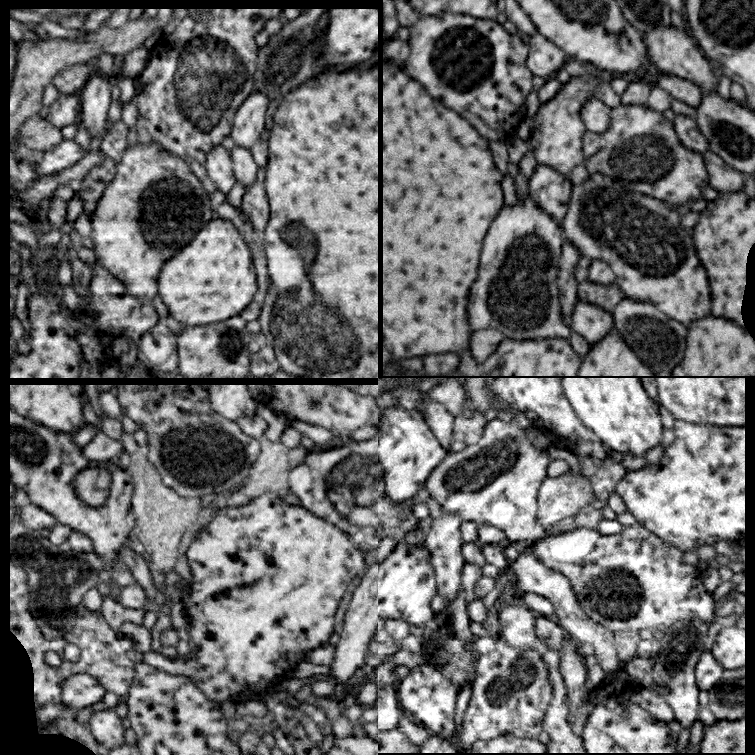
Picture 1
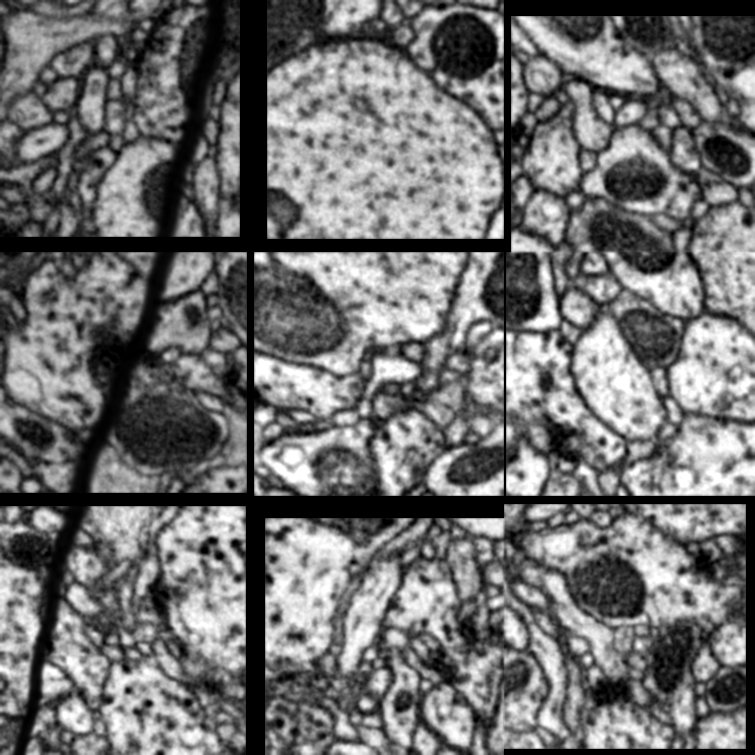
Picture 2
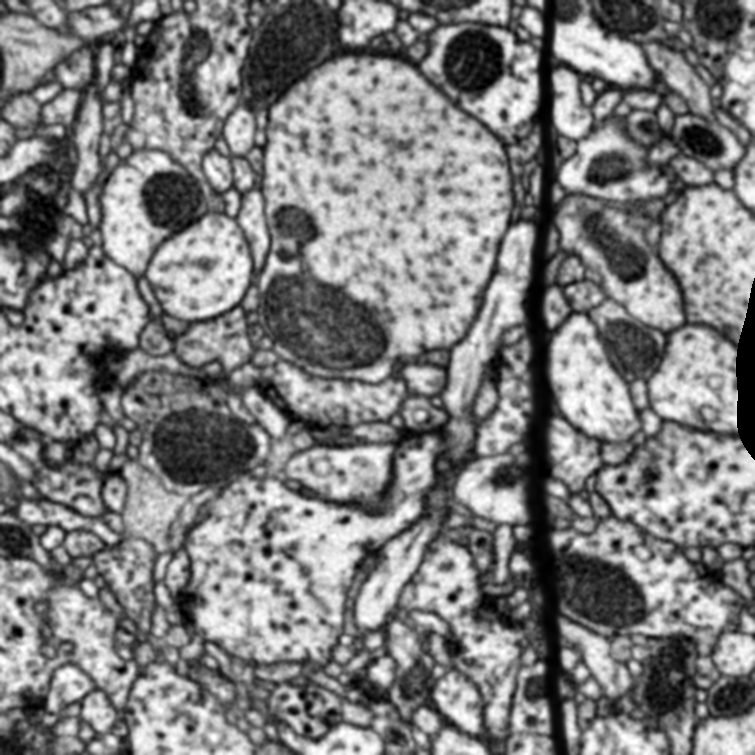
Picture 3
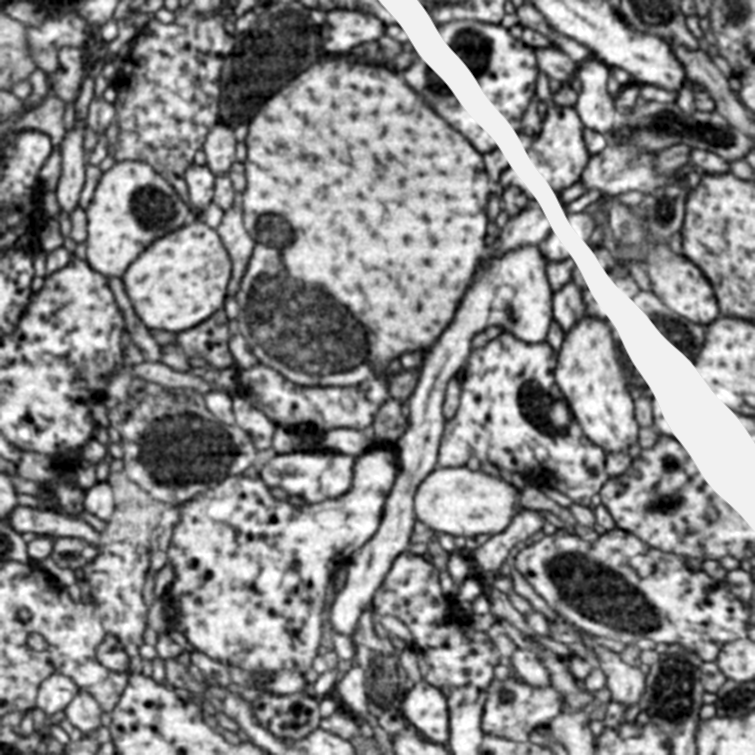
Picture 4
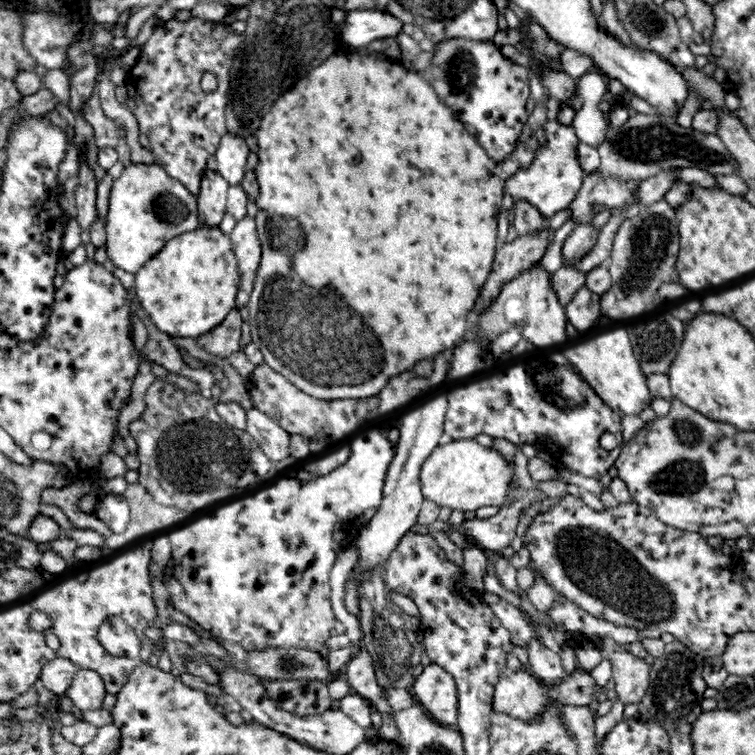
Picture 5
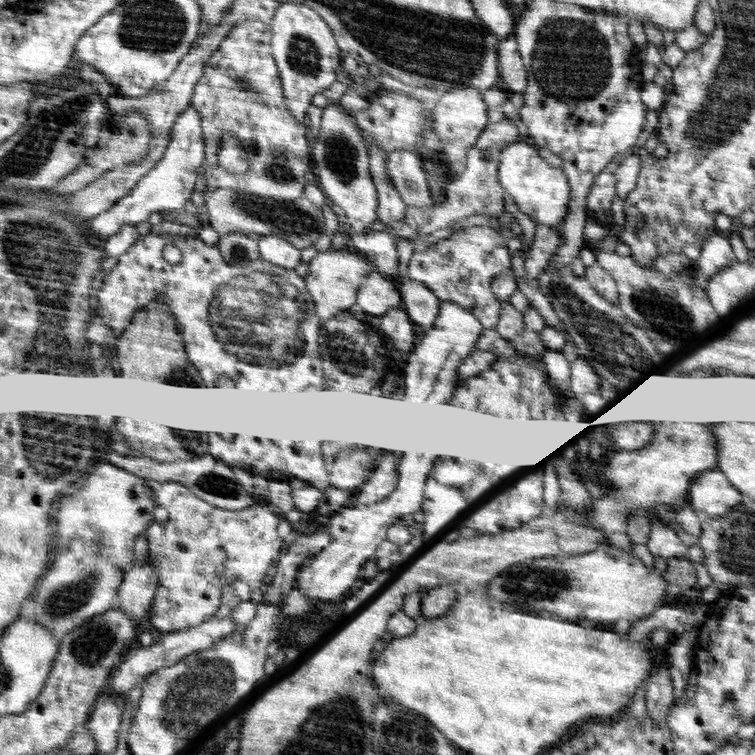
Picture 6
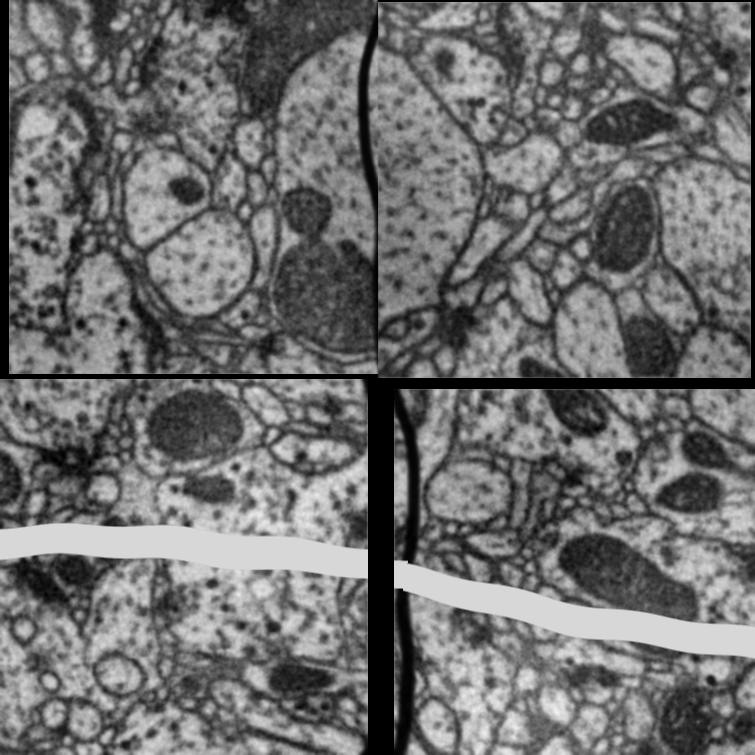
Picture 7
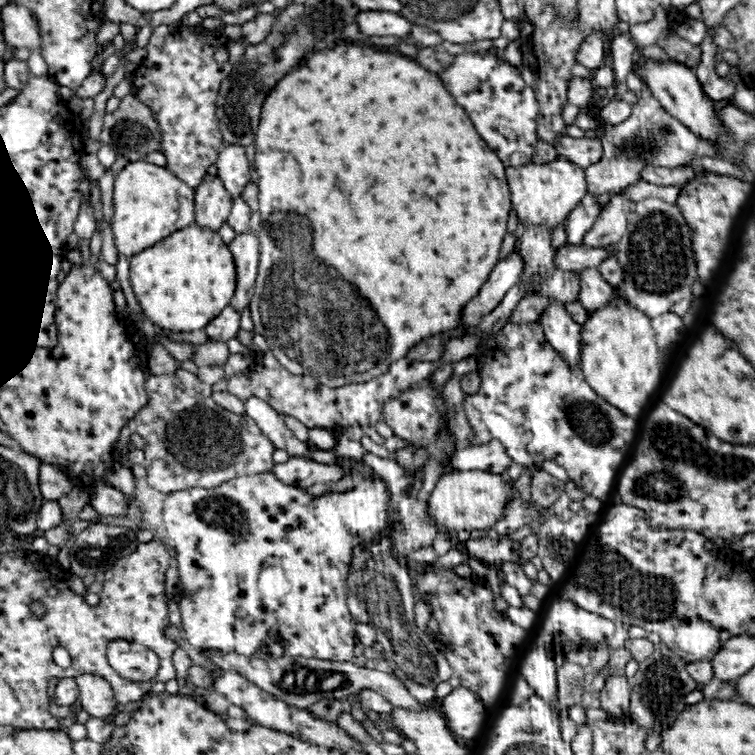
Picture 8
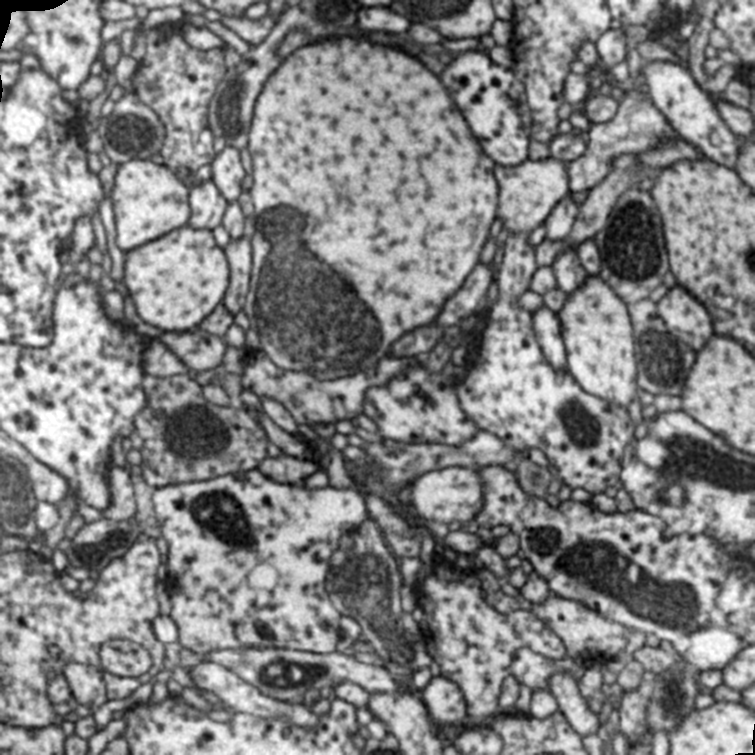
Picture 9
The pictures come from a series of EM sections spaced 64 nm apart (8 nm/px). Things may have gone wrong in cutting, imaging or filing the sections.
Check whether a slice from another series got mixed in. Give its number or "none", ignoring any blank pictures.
6

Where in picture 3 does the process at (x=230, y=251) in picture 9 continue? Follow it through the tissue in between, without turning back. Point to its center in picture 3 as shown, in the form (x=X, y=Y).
(x=251, y=219)

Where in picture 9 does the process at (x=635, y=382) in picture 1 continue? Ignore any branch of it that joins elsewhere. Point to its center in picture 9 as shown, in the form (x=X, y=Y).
(x=599, y=345)

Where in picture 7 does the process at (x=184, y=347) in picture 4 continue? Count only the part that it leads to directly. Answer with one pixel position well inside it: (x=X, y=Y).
(x=244, y=312)

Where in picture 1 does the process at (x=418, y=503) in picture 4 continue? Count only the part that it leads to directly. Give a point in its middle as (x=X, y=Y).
(x=496, y=482)

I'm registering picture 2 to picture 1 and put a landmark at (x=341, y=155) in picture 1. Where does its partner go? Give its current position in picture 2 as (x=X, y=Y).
(x=329, y=129)

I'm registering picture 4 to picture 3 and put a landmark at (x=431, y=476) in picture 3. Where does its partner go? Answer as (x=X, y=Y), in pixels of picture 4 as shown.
(x=395, y=486)

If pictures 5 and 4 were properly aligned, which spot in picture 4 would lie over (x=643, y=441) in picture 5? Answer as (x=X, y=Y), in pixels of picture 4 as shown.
(x=626, y=471)

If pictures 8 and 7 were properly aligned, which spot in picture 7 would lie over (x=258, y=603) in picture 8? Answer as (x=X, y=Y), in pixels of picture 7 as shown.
(x=245, y=610)

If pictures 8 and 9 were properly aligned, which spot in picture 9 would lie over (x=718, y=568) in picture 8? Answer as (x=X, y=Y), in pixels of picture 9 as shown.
(x=730, y=574)

